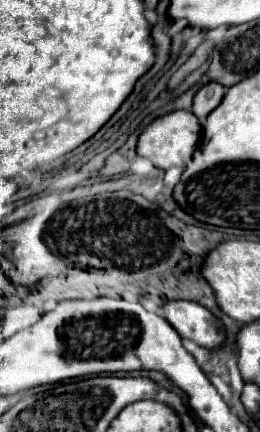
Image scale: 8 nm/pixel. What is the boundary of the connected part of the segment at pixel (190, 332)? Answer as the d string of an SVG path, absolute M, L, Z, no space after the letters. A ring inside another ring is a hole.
M170 300L162 304L164 318L172 324L172 328L198 346L214 348L224 340L220 334L220 324L216 318L200 304L188 300Z

